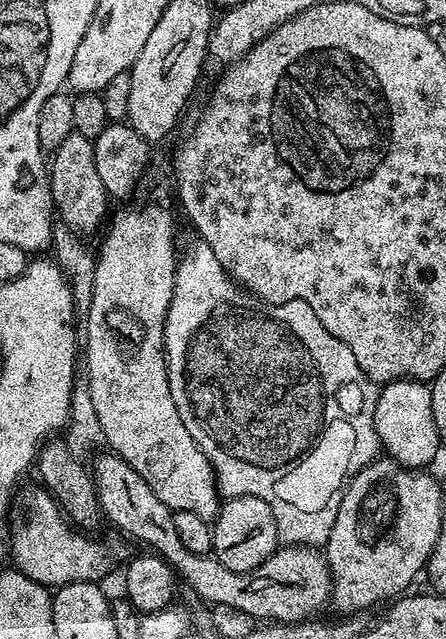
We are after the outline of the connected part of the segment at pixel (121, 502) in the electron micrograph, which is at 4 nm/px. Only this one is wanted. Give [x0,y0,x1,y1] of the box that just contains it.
[93,452,333,623]

